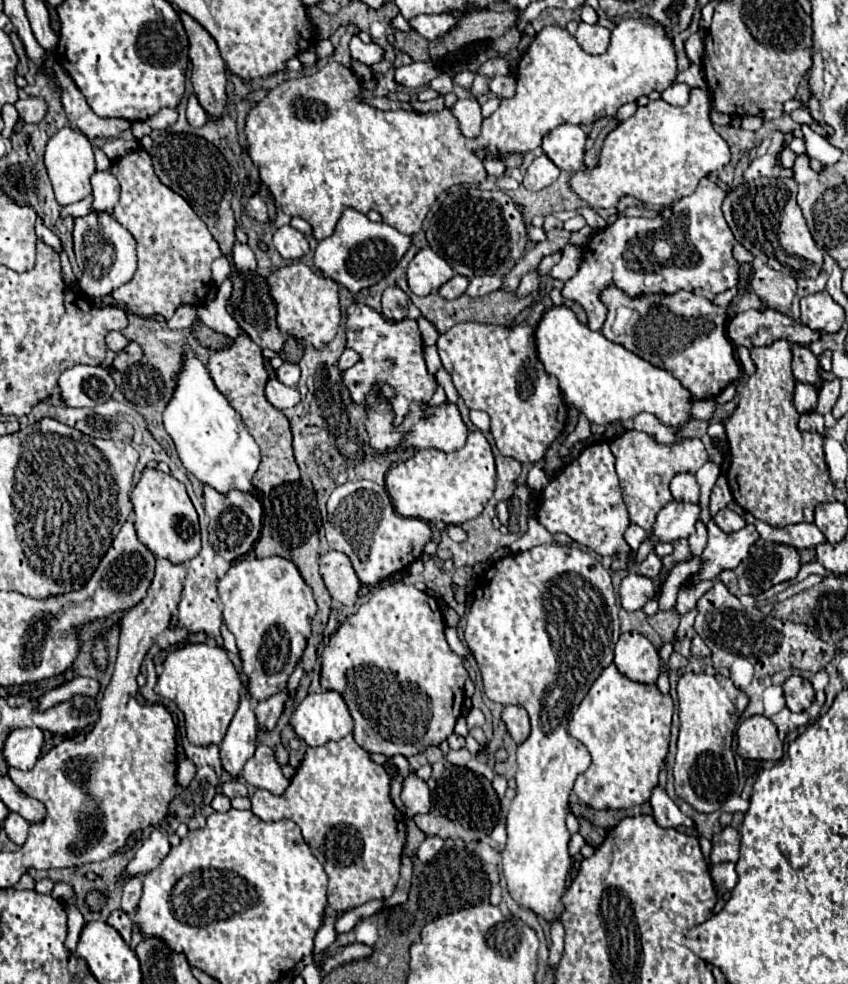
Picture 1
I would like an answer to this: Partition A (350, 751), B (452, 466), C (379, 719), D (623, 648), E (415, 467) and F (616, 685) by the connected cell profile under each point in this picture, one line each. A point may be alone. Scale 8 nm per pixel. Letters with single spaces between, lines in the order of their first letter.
A
B E
C
D
F

